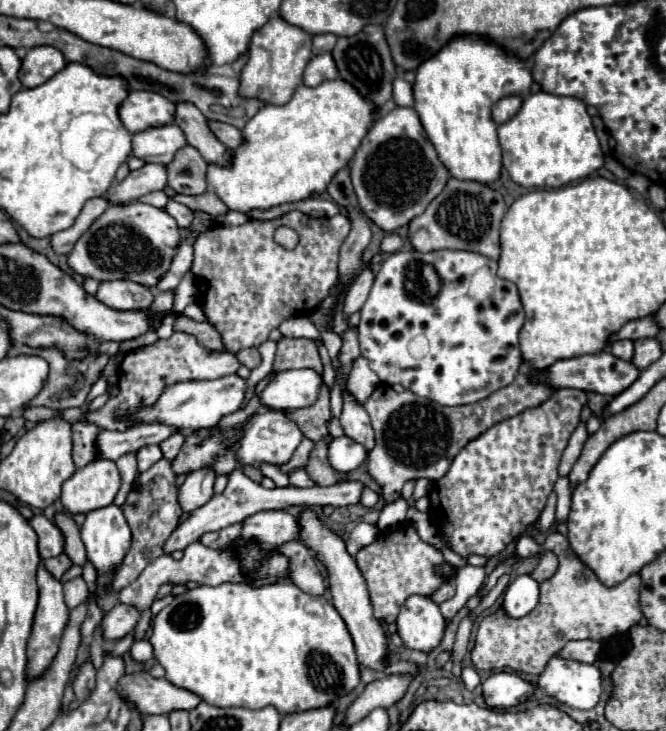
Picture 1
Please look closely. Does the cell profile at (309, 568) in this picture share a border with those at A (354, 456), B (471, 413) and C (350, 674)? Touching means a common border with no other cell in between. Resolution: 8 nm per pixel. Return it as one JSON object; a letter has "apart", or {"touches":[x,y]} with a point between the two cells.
{"A":"apart","B":"apart","C":{"touches":[304,590]}}

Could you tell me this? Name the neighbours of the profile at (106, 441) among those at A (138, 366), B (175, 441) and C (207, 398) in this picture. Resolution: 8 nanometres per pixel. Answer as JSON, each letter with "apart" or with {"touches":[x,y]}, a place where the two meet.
{"A":{"touches":[118,430]},"B":{"touches":[167,437]},"C":{"touches":[156,423]}}

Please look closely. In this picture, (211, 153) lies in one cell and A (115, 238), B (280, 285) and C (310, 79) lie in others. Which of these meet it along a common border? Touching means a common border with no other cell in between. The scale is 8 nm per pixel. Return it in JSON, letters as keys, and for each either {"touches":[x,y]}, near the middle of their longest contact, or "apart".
{"A":"apart","B":"apart","C":"apart"}

